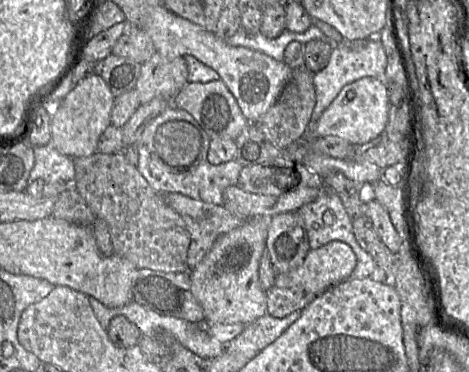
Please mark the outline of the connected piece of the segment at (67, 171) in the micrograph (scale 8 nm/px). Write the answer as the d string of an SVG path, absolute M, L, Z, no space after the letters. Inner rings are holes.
M51 141L48 145L34 147L33 150L35 164L30 172L29 182L41 179L45 183L73 184L75 177L73 158L58 152Z

